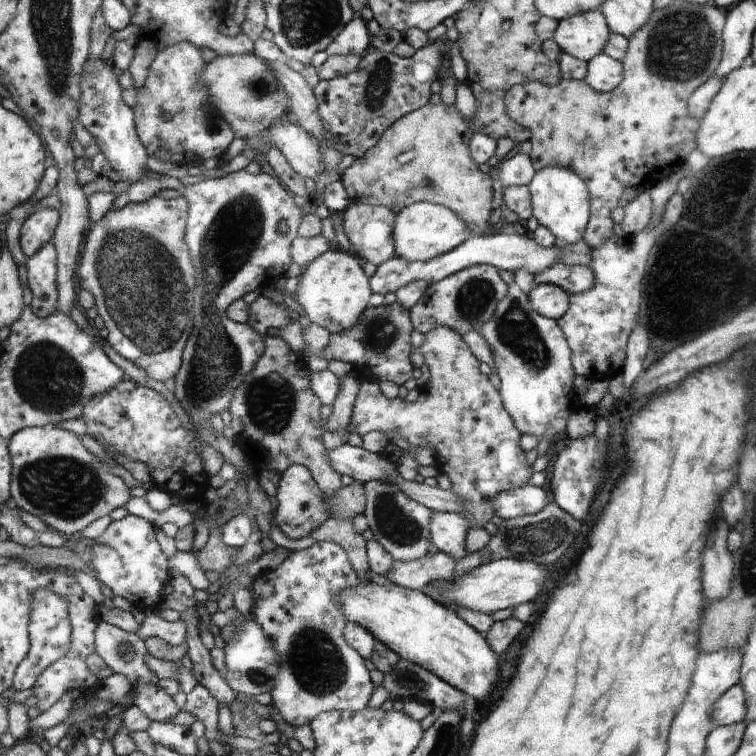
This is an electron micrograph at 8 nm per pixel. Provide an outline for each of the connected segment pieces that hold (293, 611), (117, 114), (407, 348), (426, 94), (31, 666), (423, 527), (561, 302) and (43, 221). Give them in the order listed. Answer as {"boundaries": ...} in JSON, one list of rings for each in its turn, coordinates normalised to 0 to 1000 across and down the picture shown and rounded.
{"boundaries":[[[[417,716],[410,725],[385,729],[381,737],[362,754],[347,758],[332,775],[336,790],[336,817],[366,852],[372,870],[372,889],[366,906],[360,913],[360,933],[381,958],[390,962],[409,959],[431,940],[468,940],[484,937],[487,923],[495,913],[489,889],[481,881],[479,868],[460,854],[455,844],[455,831],[460,820],[451,787],[474,774],[462,733],[446,717]]],[[[122,77],[114,85],[108,101],[107,161],[124,180],[134,198],[147,216],[149,225],[163,233],[163,238],[181,239],[188,228],[194,228],[193,210],[197,208],[188,193],[181,168],[181,151],[179,144],[167,138],[164,132],[164,115],[160,111],[159,94],[148,79]]],[[[522,398],[515,403],[489,406],[463,437],[450,442],[437,442],[426,470],[434,478],[452,476],[466,481],[467,485],[488,487],[499,505],[516,504],[528,512],[542,500],[545,492],[545,481],[542,481],[545,438],[546,427],[537,405]]],[[[569,54],[561,63],[552,65],[548,74],[529,77],[521,70],[503,67],[493,61],[487,62],[484,71],[476,75],[476,85],[458,101],[446,101],[435,107],[423,107],[415,114],[418,128],[418,148],[426,159],[431,188],[447,198],[450,204],[463,204],[470,209],[481,206],[489,196],[500,190],[505,176],[532,153],[557,144],[569,132],[569,106],[581,103],[586,79],[591,78],[585,70],[587,54]]],[[[50,778],[45,786],[45,807],[42,807],[42,823],[40,823],[41,861],[37,870],[26,878],[20,892],[19,910],[24,921],[37,918],[53,899],[53,894],[77,873],[90,868],[95,857],[95,821],[93,820],[93,802],[90,796],[69,783],[66,778]]],[[[489,635],[480,639],[480,643],[484,667],[479,679],[487,689],[487,698],[492,701],[493,712],[497,712],[505,720],[505,725],[526,743],[542,743],[542,741],[561,738],[571,720],[569,689],[573,688],[574,676],[540,659],[537,653],[532,653],[513,635],[511,638]]],[[[714,376],[698,389],[701,405],[712,415],[737,425],[753,409],[754,388],[733,376]]],[[[56,275],[32,295],[28,319],[37,340],[50,336],[61,323],[71,317],[79,292],[79,278]]]]}

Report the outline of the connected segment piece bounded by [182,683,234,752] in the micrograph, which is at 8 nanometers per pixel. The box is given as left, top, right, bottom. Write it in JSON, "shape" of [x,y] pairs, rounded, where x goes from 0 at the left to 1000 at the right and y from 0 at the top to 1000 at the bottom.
{"shape":[[[262,903],[254,915],[247,918],[245,937],[241,940],[254,942],[261,952],[270,958],[271,975],[275,980],[286,979],[294,987],[307,995],[310,991],[294,976],[291,966],[288,966],[288,939],[290,929],[275,915],[271,907]]]}

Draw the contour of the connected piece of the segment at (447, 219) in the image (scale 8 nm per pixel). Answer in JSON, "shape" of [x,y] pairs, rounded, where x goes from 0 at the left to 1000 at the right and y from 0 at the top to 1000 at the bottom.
{"shape":[[[563,266],[537,272],[522,284],[519,296],[519,320],[521,339],[534,341],[537,347],[566,347],[571,341],[583,340],[608,325],[622,313],[622,304],[603,280]]]}

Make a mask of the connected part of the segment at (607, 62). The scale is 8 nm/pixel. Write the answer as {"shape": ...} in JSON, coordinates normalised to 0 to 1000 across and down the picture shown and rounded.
{"shape":[[[800,69],[776,82],[774,107],[792,123],[807,122],[825,106],[825,85],[807,77]]]}

